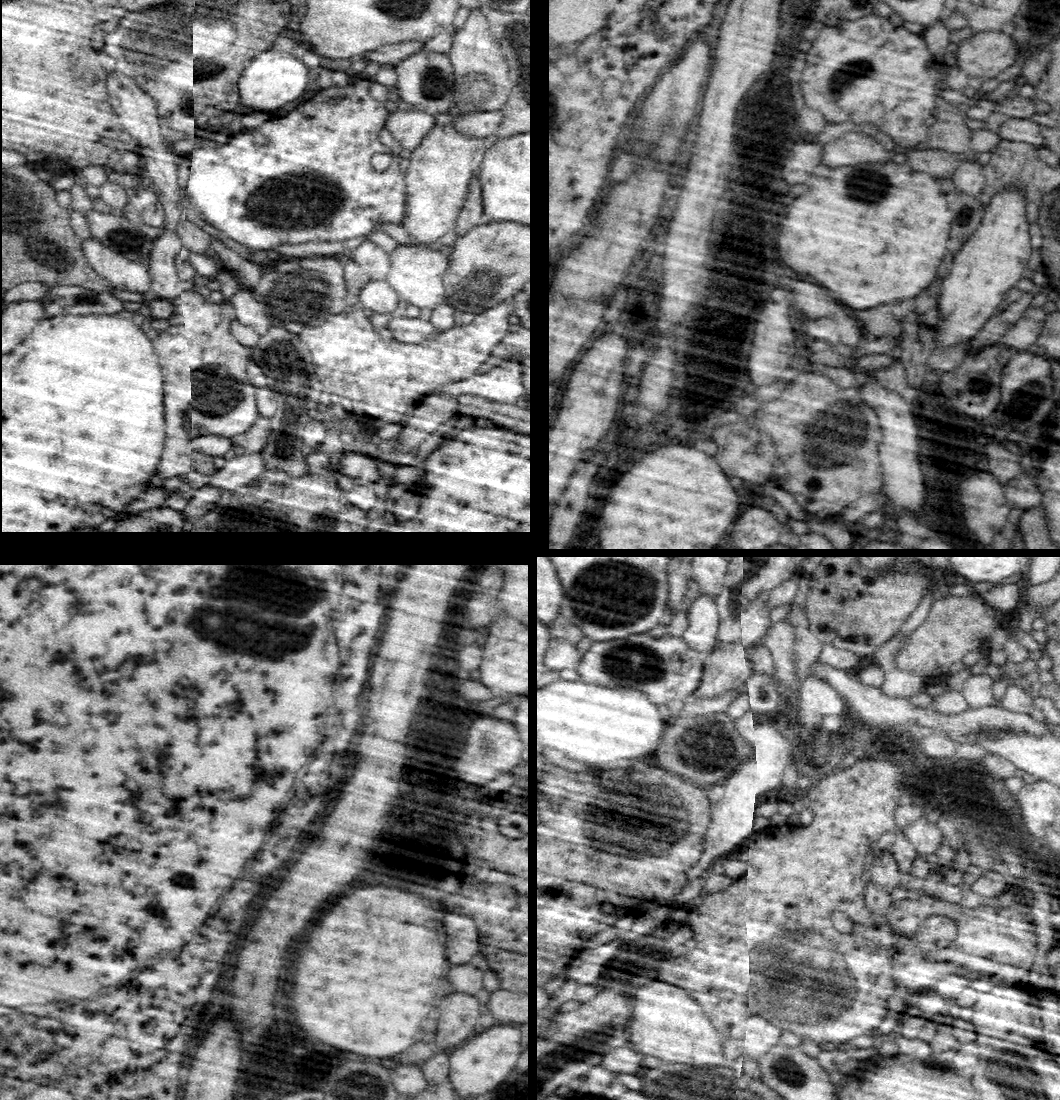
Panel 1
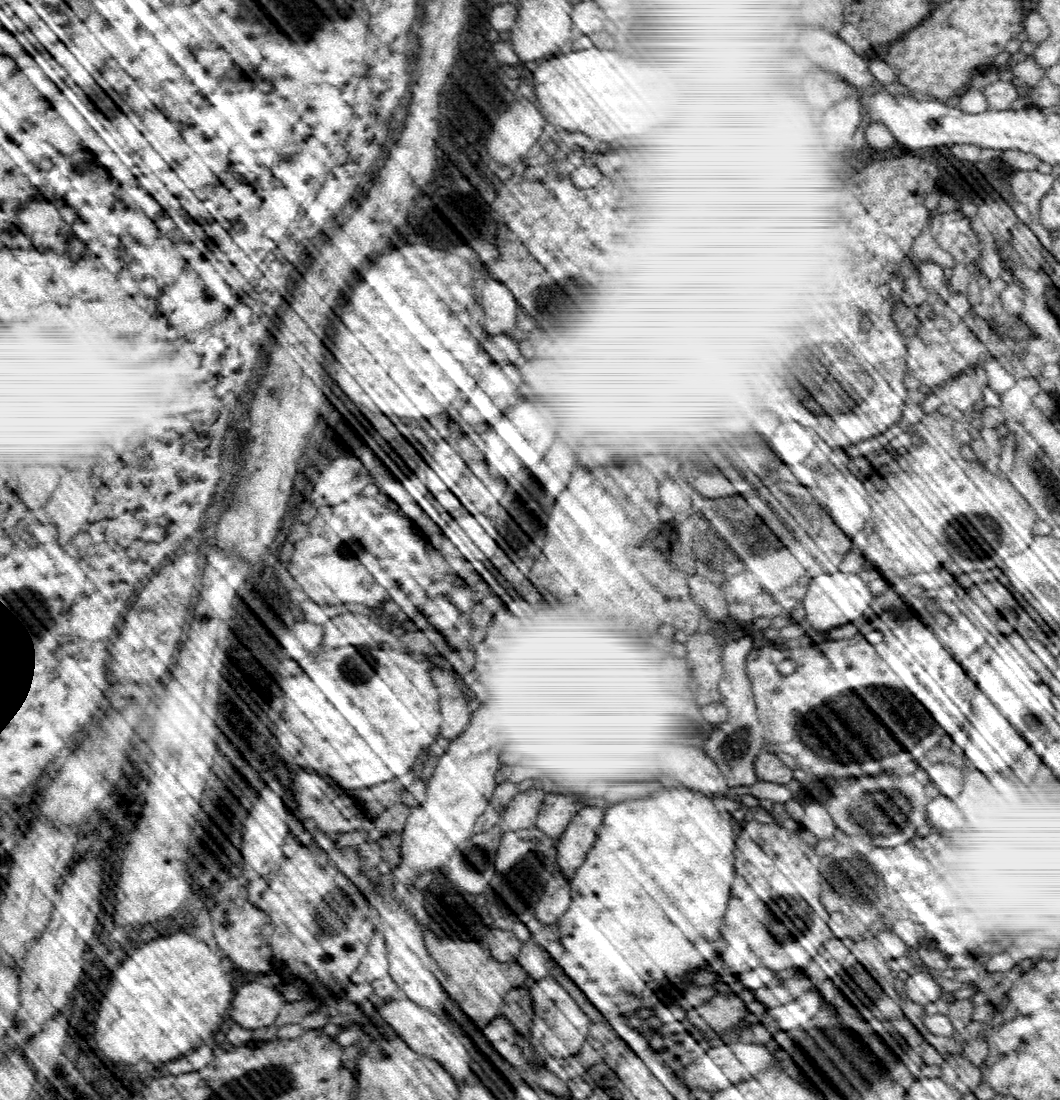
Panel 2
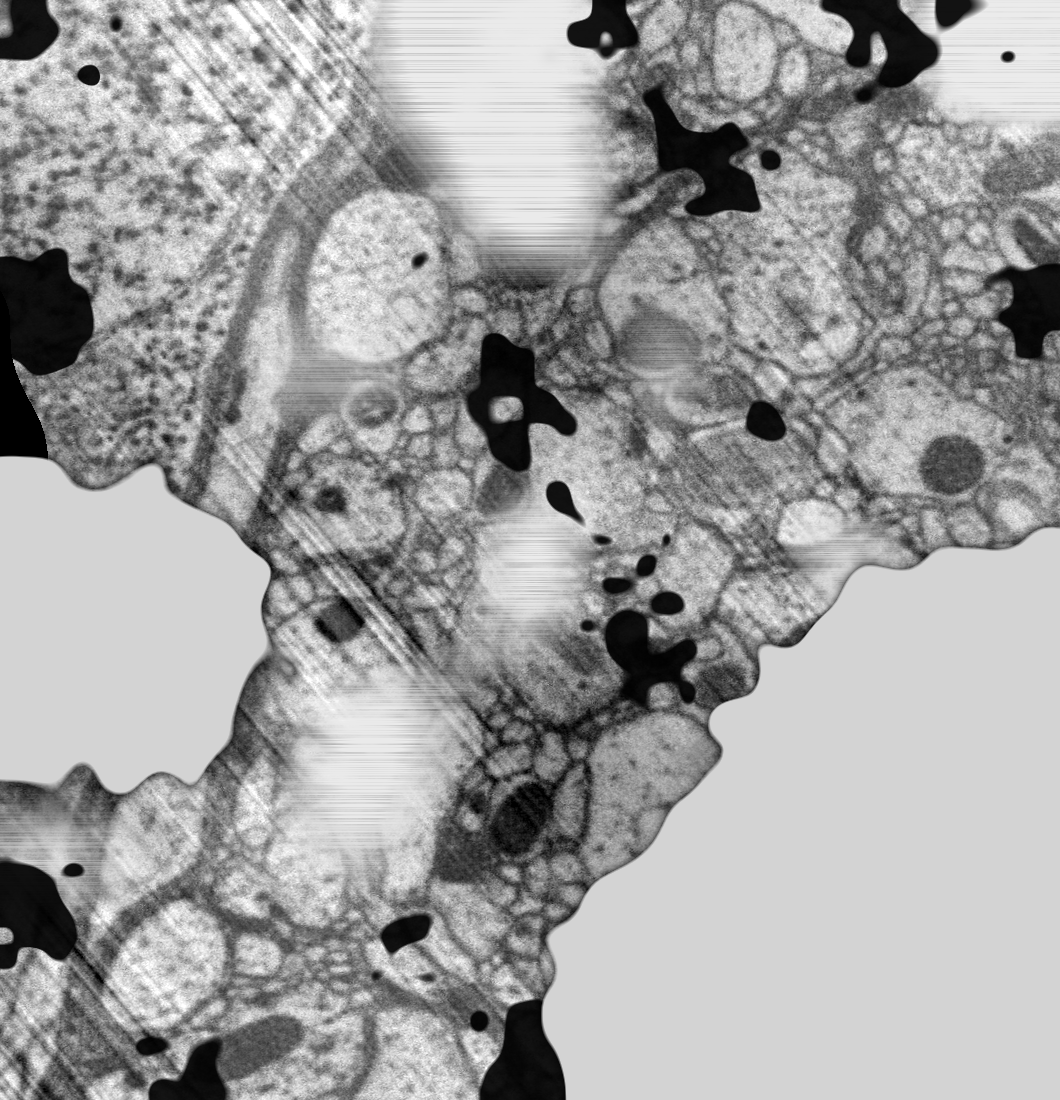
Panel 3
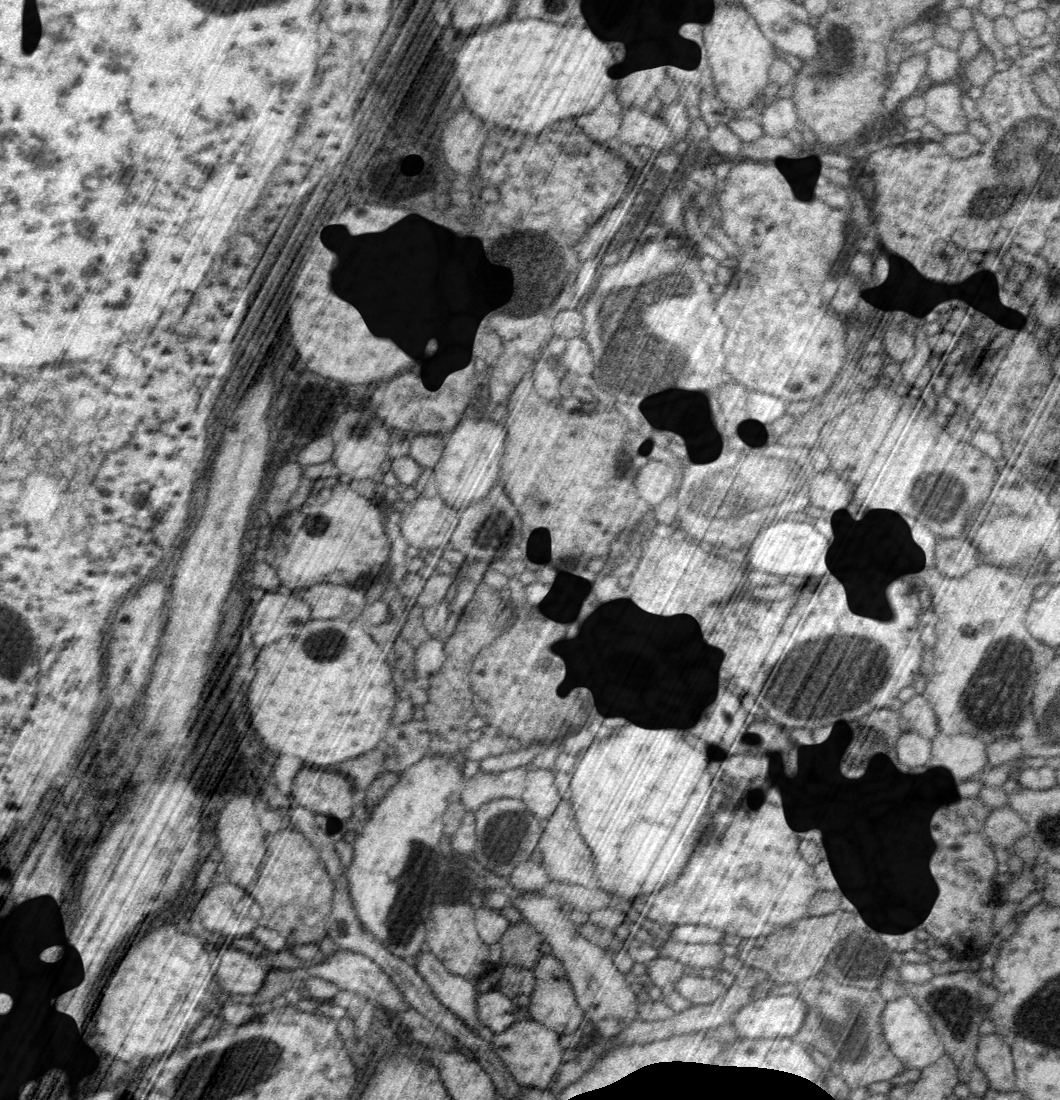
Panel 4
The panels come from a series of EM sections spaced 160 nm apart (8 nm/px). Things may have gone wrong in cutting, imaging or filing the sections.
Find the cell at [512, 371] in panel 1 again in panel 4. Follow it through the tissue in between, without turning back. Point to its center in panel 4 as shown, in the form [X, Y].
[1059, 890]

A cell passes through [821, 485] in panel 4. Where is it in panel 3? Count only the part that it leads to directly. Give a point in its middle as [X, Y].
[834, 459]

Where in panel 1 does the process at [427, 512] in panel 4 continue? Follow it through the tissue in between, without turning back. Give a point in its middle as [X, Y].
[984, 56]

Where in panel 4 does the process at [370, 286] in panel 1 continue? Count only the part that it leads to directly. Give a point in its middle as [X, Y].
[913, 750]

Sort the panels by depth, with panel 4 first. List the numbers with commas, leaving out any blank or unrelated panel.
4, 3, 2, 1

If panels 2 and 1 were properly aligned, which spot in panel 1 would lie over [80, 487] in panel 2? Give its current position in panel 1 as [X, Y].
[585, 4]

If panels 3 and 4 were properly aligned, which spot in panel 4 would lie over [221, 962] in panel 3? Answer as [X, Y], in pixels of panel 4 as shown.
[211, 983]

